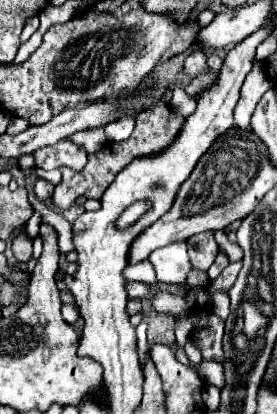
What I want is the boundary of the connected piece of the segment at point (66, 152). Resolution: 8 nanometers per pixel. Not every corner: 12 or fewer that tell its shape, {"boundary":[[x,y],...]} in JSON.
{"boundary":[[61,140],[33,152],[37,168],[67,166],[81,172],[85,148]]}

